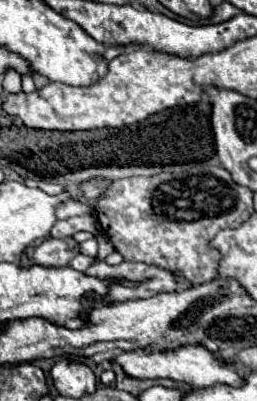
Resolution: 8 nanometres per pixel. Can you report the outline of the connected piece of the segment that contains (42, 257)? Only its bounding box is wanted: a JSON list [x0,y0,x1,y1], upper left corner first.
[33,237,79,267]

